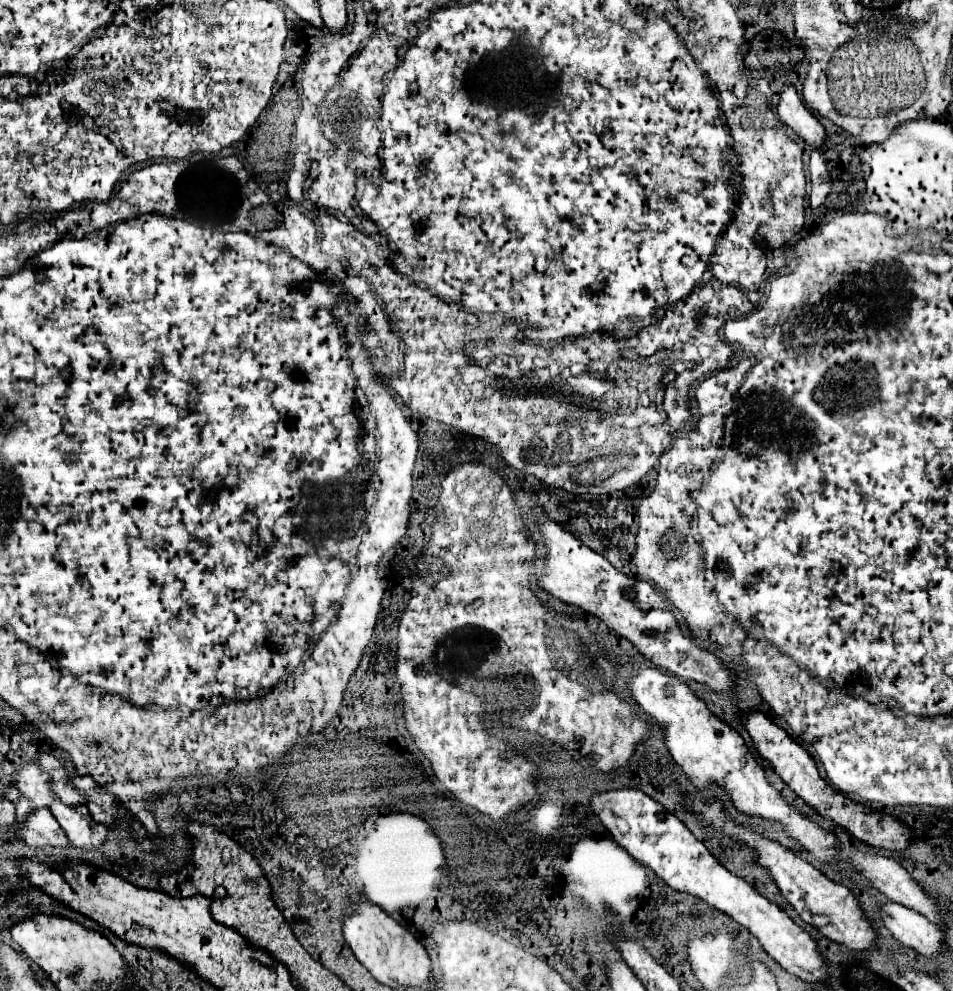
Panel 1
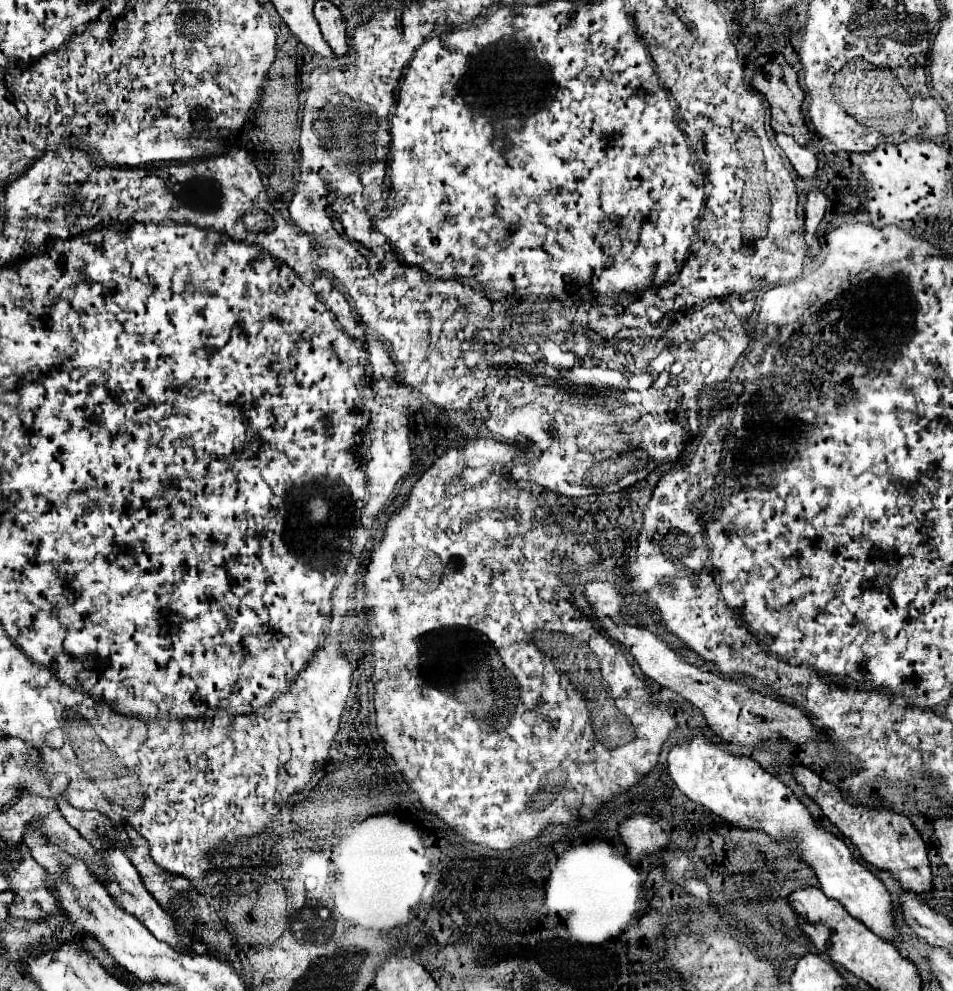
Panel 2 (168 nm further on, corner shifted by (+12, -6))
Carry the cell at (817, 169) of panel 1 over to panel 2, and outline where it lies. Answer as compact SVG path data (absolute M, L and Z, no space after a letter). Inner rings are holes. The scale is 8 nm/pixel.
M812 189L806 193L806 199L804 199L804 213L806 213L804 231L806 231L806 241L812 249L810 255L816 255L816 251L818 251L818 241L814 239L814 233L816 233L816 229L824 217L826 205L828 205L828 199L820 189Z

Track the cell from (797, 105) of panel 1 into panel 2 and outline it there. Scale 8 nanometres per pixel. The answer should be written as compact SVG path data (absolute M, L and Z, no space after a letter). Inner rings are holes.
M776 133L776 143L782 147L782 151L786 153L786 157L790 159L792 167L796 169L796 173L800 177L814 177L816 155L810 145L800 147L800 143L796 143L796 139L792 139L790 135L784 135L784 133Z

